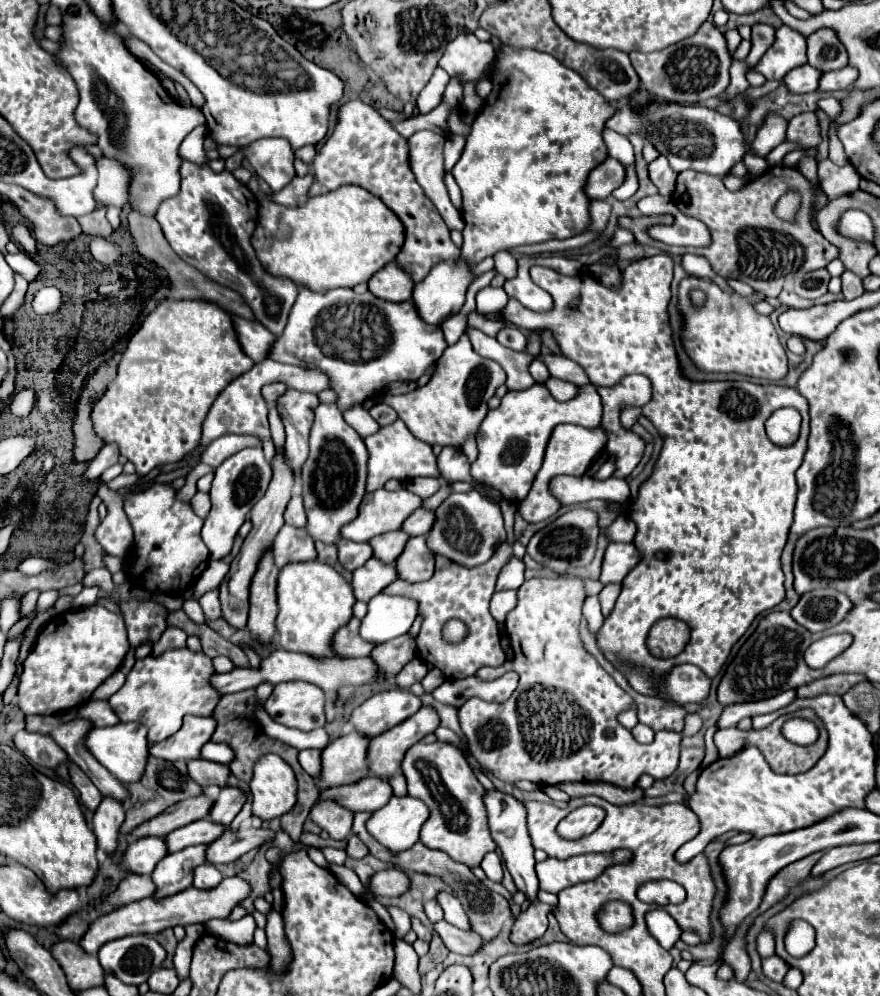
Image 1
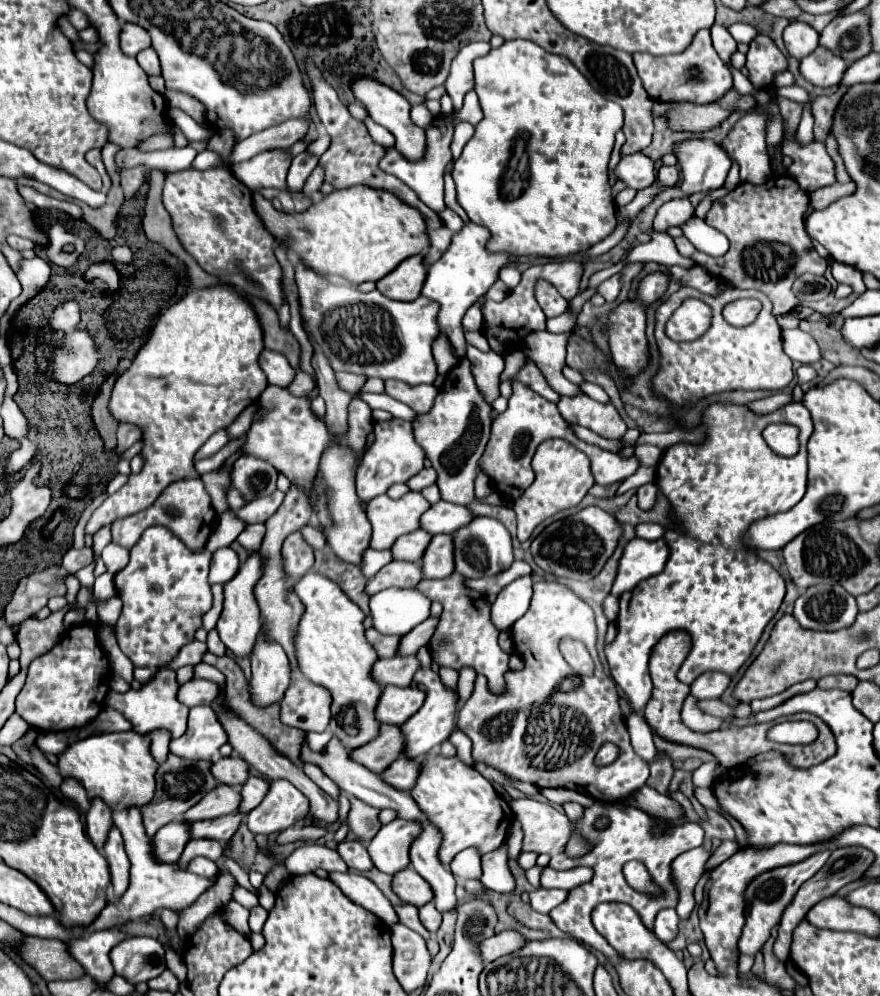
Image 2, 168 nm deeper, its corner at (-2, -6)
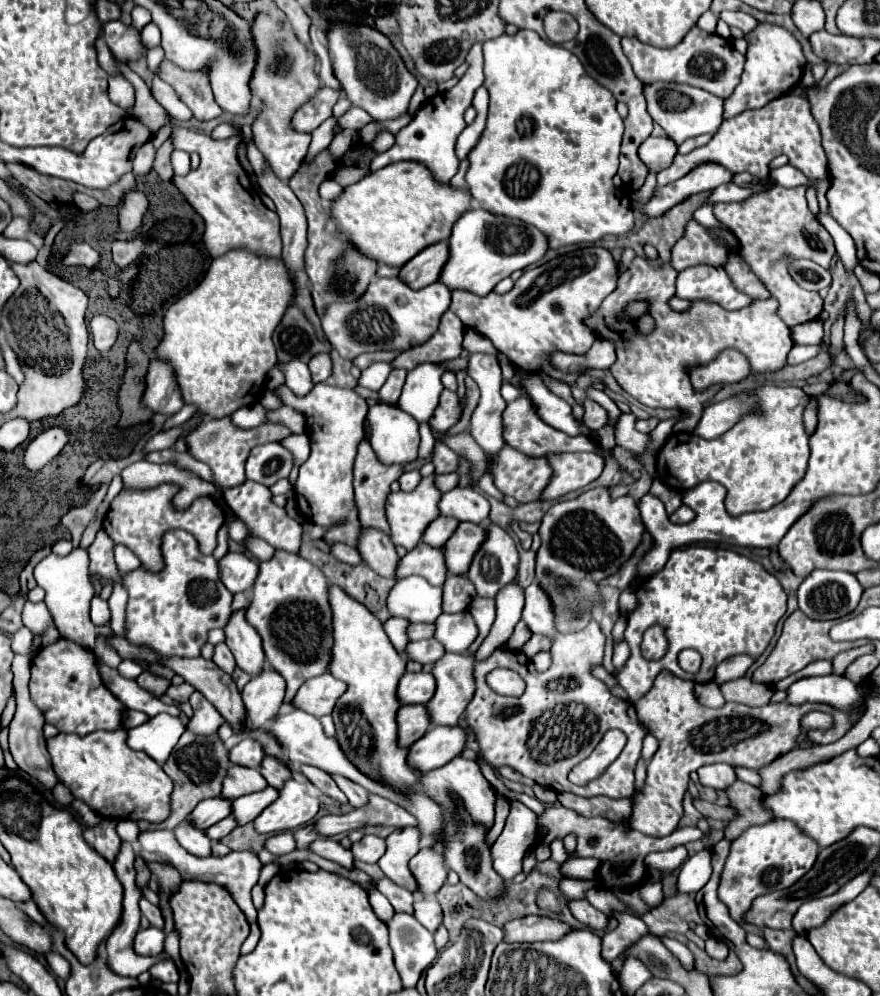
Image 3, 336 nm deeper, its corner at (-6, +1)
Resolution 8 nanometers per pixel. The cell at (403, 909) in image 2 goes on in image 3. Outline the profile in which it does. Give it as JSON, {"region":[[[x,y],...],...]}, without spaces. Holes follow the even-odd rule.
{"region":[[[384,878],[384,880],[378,880],[376,882],[378,890],[390,900],[390,904],[394,906],[396,912],[406,912],[406,914],[414,914],[414,908],[412,908],[412,902],[414,902],[414,894],[398,884],[394,884],[392,880]]]}

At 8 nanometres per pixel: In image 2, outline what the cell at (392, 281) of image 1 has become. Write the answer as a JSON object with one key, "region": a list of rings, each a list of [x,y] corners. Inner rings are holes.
{"region":[[[422,253],[404,259],[392,273],[382,277],[376,287],[386,297],[396,301],[414,301],[426,281],[426,267],[422,263]]]}

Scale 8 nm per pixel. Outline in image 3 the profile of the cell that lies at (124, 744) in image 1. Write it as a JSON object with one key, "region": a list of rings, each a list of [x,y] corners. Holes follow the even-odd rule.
{"region":[[[124,728],[96,730],[88,736],[58,734],[48,740],[52,768],[74,798],[82,798],[96,814],[110,820],[160,822],[170,814],[172,780],[146,752],[132,750],[126,738],[128,732]]]}

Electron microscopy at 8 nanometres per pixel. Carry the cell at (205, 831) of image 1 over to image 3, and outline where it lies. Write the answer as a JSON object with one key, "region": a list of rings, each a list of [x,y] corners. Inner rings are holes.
{"region":[[[266,788],[266,790],[256,792],[256,794],[240,796],[238,800],[232,800],[230,816],[238,822],[238,826],[244,826],[244,824],[252,822],[276,798],[278,798],[278,790],[276,788]]]}

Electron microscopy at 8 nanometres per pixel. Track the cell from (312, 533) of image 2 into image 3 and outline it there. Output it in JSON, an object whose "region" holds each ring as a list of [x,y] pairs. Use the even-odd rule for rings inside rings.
{"region":[[[330,544],[330,552],[332,552],[338,560],[342,560],[342,562],[346,562],[346,564],[360,564],[360,562],[362,562],[358,550],[354,550],[354,548],[346,546],[346,544]]]}

